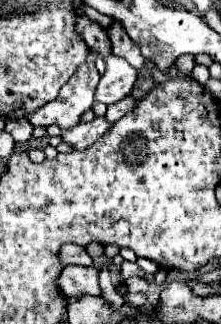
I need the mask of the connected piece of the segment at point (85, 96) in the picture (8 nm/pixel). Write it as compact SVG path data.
M83 63L77 73L61 87L59 97L41 107L37 113L29 115L33 127L57 125L63 131L79 123L81 115L93 105L93 91L99 83L99 73L93 63Z

